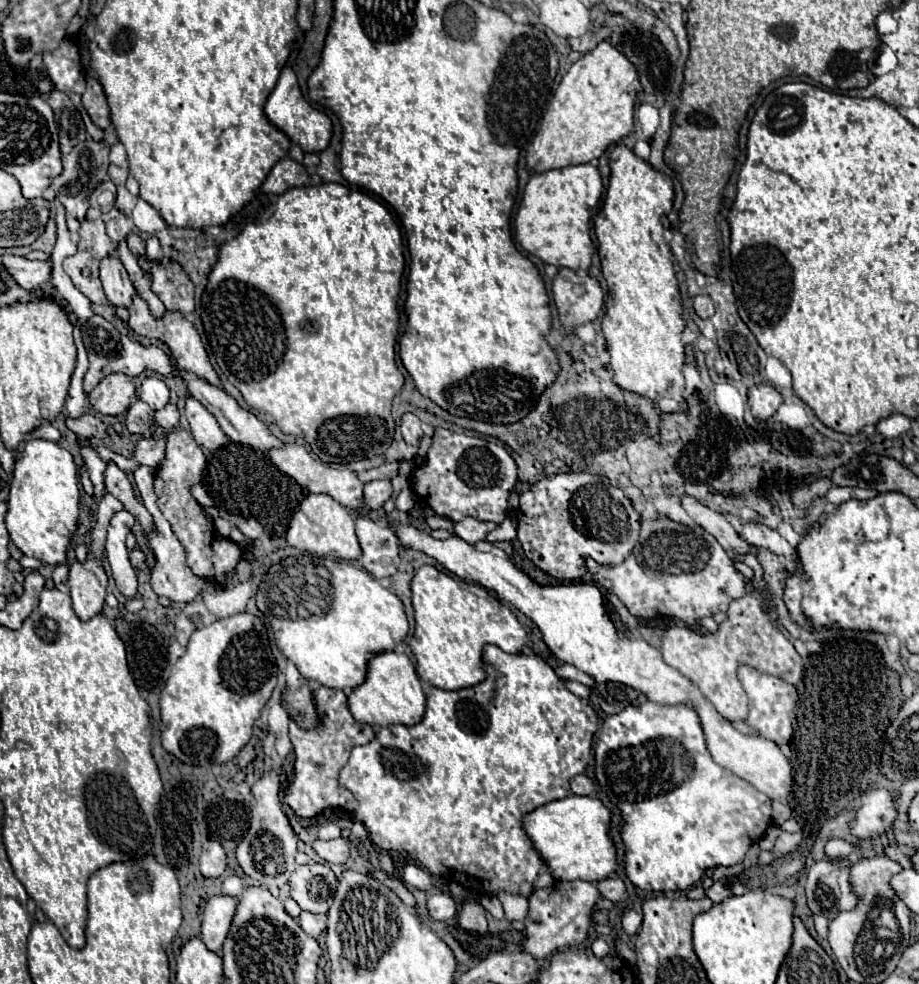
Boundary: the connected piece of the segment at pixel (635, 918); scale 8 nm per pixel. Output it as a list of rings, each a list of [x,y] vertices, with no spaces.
[[[626,910],[622,914],[622,926],[624,926],[626,934],[636,934],[640,930],[640,924],[642,924],[642,914],[638,914],[634,910]]]

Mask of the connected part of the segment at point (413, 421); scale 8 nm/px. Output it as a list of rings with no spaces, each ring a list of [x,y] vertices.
[[[406,412],[402,416],[402,436],[404,436],[406,444],[410,444],[410,446],[418,446],[420,444],[420,438],[422,438],[420,420],[410,412]]]

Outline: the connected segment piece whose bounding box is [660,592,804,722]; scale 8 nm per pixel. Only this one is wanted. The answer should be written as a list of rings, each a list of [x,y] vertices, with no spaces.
[[[754,592],[732,600],[726,610],[726,620],[718,624],[716,632],[702,632],[688,626],[668,626],[662,636],[660,650],[666,664],[688,676],[716,706],[716,710],[732,722],[746,722],[748,718],[748,696],[738,678],[740,666],[752,666],[760,674],[778,676],[790,686],[798,686],[804,676],[802,658],[794,650],[792,642],[788,642],[774,626],[774,620],[778,620],[776,612],[762,612],[758,598],[760,594]]]

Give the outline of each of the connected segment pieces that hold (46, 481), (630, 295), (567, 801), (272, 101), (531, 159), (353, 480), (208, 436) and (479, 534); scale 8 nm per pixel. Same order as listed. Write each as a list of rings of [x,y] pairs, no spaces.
[[[28,440],[12,470],[8,512],[4,518],[10,540],[24,556],[50,566],[64,564],[70,534],[76,530],[78,508],[80,488],[72,454],[50,440]]]
[[[618,144],[618,148],[614,148],[610,152],[610,180],[608,180],[608,192],[606,192],[606,198],[604,198],[604,204],[598,212],[598,216],[594,218],[594,232],[596,232],[596,238],[598,238],[598,252],[600,252],[600,262],[602,262],[602,276],[606,280],[606,286],[608,286],[608,300],[606,300],[606,314],[604,314],[604,320],[602,320],[602,332],[604,332],[604,338],[606,338],[606,350],[610,354],[610,364],[614,368],[614,382],[624,388],[624,390],[630,390],[630,392],[636,392],[636,394],[642,394],[650,400],[656,400],[656,404],[660,406],[662,412],[684,412],[684,408],[688,408],[686,400],[682,398],[682,390],[684,390],[684,376],[682,376],[682,364],[684,364],[684,344],[680,342],[682,338],[682,330],[684,330],[684,318],[682,318],[682,300],[680,300],[680,290],[678,290],[678,280],[674,276],[674,266],[672,266],[672,252],[670,252],[670,246],[668,242],[664,240],[664,226],[662,226],[662,218],[672,210],[672,202],[674,202],[674,186],[672,186],[672,180],[656,170],[650,162],[642,160],[640,156],[636,156],[630,148],[626,148],[624,144]]]
[[[574,794],[548,802],[522,816],[522,828],[540,860],[550,868],[554,880],[598,882],[614,874],[616,850],[608,838],[608,826],[610,810],[598,798]]]
[[[284,68],[282,70],[276,88],[268,96],[268,102],[264,106],[264,114],[270,120],[270,124],[276,126],[280,132],[284,132],[290,138],[290,142],[298,144],[304,154],[308,154],[308,152],[322,152],[328,146],[328,142],[330,142],[330,136],[332,136],[332,122],[330,122],[330,118],[324,112],[312,108],[304,100],[302,92],[298,88],[298,82],[296,82],[296,74],[292,72],[292,68]]]
[[[600,42],[592,52],[584,54],[580,60],[576,60],[570,66],[570,70],[566,72],[566,76],[562,78],[562,82],[560,82],[544,118],[542,118],[536,138],[526,148],[528,172],[542,174],[542,172],[556,170],[556,168],[590,164],[596,158],[600,158],[600,154],[612,142],[618,142],[620,138],[624,138],[632,132],[632,128],[634,128],[634,100],[636,100],[638,92],[640,92],[640,80],[638,80],[636,68],[632,68],[628,58],[624,54],[616,52],[616,48],[612,48],[612,44]]]
[[[286,444],[280,450],[268,452],[268,456],[276,464],[278,470],[282,470],[290,478],[294,478],[300,486],[308,488],[310,492],[324,492],[360,516],[370,514],[370,508],[366,508],[366,504],[364,504],[364,482],[358,480],[356,472],[349,469],[336,469],[330,464],[324,464],[322,460],[316,460],[312,454],[308,454],[308,450],[304,446],[298,446],[298,444]]]
[[[188,396],[188,400],[186,400],[184,416],[186,416],[188,424],[190,424],[190,432],[192,432],[194,440],[196,440],[202,448],[214,452],[214,450],[218,450],[222,444],[226,444],[226,436],[224,436],[224,432],[220,430],[216,418],[214,418],[198,400],[194,400],[192,396]]]
[[[464,518],[460,522],[454,522],[454,534],[470,544],[476,544],[486,538],[486,532],[494,530],[497,526],[493,522],[480,522],[474,518]]]

